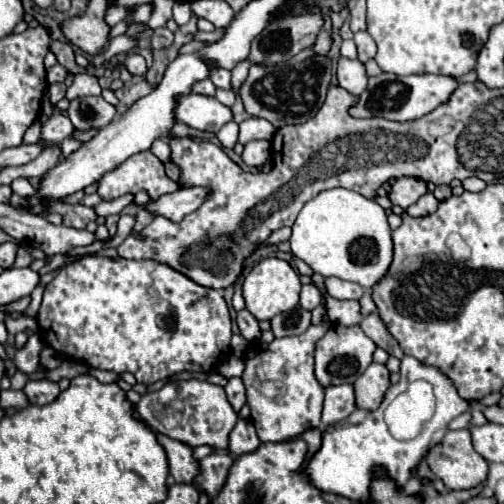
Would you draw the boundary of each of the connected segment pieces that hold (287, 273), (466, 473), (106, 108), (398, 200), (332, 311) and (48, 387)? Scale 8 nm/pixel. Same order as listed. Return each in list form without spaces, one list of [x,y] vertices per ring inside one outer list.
[[[275,257],[263,259],[243,279],[243,297],[245,297],[247,309],[257,321],[271,321],[275,315],[289,311],[299,303],[299,293],[301,293],[299,275],[283,259],[275,259]]]
[[[469,429],[447,431],[427,453],[427,463],[449,491],[473,489],[489,475],[489,463],[473,449]]]
[[[101,95],[99,97],[79,97],[69,105],[69,119],[79,131],[89,131],[91,127],[101,129],[111,123],[117,115],[115,107],[109,105]]]
[[[401,177],[391,185],[389,199],[393,205],[407,209],[425,193],[427,193],[427,181],[423,181],[419,177]]]
[[[327,297],[327,317],[333,325],[359,325],[363,319],[359,301],[339,301],[333,297]]]
[[[27,381],[23,387],[29,405],[47,405],[59,395],[59,387],[53,381]]]

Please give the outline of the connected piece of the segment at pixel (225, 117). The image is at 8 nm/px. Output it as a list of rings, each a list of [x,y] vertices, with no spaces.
[[[191,93],[183,99],[179,99],[179,109],[177,109],[177,119],[193,129],[199,131],[211,131],[219,133],[219,129],[233,121],[233,113],[229,107],[219,103],[215,97],[205,97]]]

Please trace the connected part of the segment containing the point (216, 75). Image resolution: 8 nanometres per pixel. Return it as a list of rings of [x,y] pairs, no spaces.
[[[215,69],[215,71],[211,73],[211,81],[213,81],[215,87],[219,87],[219,89],[231,89],[231,71]]]

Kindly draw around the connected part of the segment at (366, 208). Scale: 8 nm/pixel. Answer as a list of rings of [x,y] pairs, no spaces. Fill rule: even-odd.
[[[327,189],[321,191],[317,197],[307,201],[293,225],[291,235],[291,251],[299,259],[303,259],[315,273],[321,273],[323,277],[339,277],[345,281],[359,283],[365,289],[375,287],[383,275],[387,275],[391,259],[393,259],[393,241],[391,241],[391,229],[387,223],[387,215],[381,205],[375,201],[369,201],[367,197],[349,191],[349,189]]]

